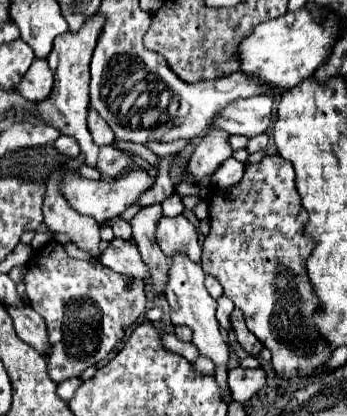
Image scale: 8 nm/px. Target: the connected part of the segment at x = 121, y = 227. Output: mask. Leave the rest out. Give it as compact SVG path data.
M113 219L113 221L111 221L111 227L113 227L113 231L115 231L115 237L119 237L119 239L123 239L123 241L133 239L131 225L125 223L123 219Z

